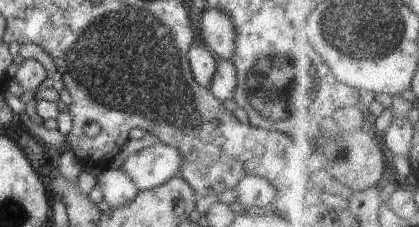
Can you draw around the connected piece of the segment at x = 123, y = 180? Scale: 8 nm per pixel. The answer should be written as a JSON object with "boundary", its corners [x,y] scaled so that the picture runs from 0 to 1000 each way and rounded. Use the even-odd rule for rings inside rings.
{"boundary":[[[253,740],[232,775],[248,877],[265,916],[303,907],[337,846],[320,793],[284,744]]]}

